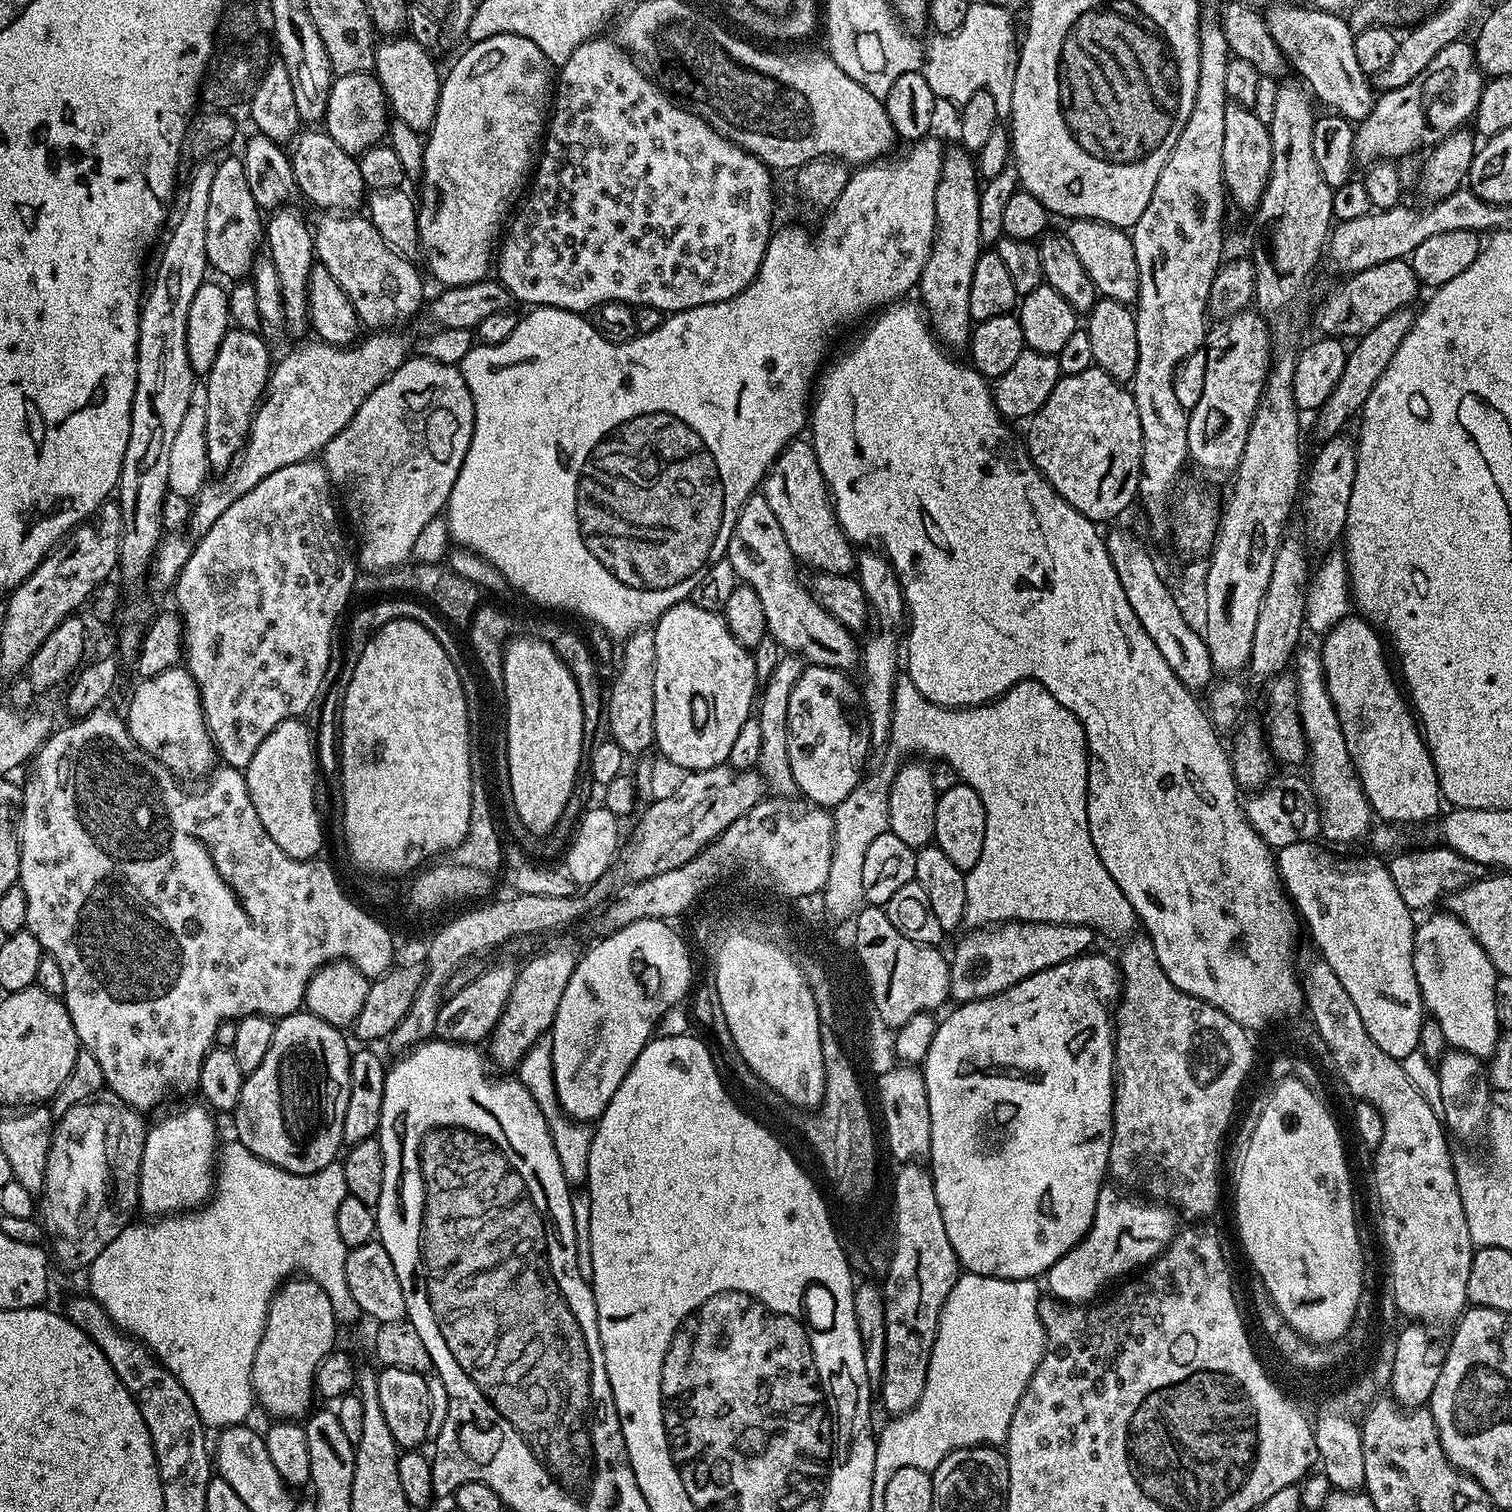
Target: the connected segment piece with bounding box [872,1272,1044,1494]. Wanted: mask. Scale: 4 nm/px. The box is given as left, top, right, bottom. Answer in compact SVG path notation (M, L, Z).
M964 1272L956 1281L942 1306L942 1314L938 1322L938 1330L934 1338L934 1350L930 1354L930 1366L926 1370L926 1386L922 1390L922 1398L918 1398L915 1406L909 1412L901 1412L884 1429L879 1429L876 1436L876 1457L874 1458L874 1478L872 1479L872 1491L883 1494L887 1483L890 1482L892 1473L900 1467L917 1467L918 1470L931 1473L950 1454L959 1448L975 1448L977 1446L1000 1446L1008 1439L1010 1430L1010 1418L1014 1418L1014 1410L1038 1366L1038 1362L1044 1353L1044 1327L1040 1321L1040 1293L1039 1283L1036 1280L1003 1280L993 1276L979 1276L973 1272Z

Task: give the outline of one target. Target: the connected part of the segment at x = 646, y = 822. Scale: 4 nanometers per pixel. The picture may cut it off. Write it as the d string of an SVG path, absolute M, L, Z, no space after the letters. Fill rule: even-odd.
M721 766L718 768L707 768L697 772L689 772L676 784L673 792L665 794L661 800L656 800L641 816L636 824L636 829L632 832L632 841L627 841L628 857L624 860L624 876L628 882L654 878L658 874L666 874L666 870L674 870L686 862L693 860L697 852L707 848L713 840L720 837L738 818L746 815L750 809L765 799L766 785L759 771L749 770L738 772L731 766Z

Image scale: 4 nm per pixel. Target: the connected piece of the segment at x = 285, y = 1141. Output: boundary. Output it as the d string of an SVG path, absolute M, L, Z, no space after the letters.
M307 1010L285 1016L276 1024L274 1038L270 1042L270 1050L266 1050L266 1058L262 1058L262 1066L258 1066L258 1070L247 1073L244 1077L242 1098L238 1098L238 1106L234 1113L234 1119L236 1119L235 1139L242 1146L246 1146L246 1150L250 1150L250 1154L254 1154L258 1158L262 1158L266 1162L294 1174L314 1174L326 1166L337 1163L344 1144L342 1118L346 1118L346 1102L350 1102L350 1062L352 1061L352 1052L350 1047L348 1048L347 1042L344 1041L344 1036L345 1033L341 1029L330 1026L330 1022L322 1022L322 1018L318 1018L314 1013Z

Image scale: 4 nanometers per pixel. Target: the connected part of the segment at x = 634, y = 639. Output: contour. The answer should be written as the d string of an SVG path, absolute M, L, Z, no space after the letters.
M651 627L638 628L623 637L624 649L619 649L620 669L616 681L606 692L606 732L614 743L629 757L636 756L643 748L652 748L654 734L654 631Z

